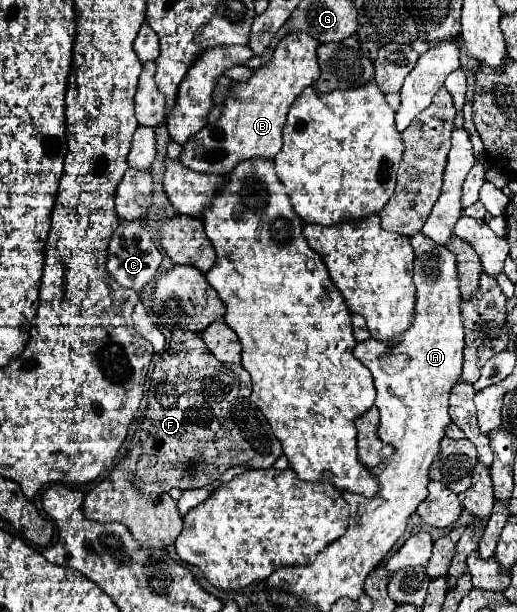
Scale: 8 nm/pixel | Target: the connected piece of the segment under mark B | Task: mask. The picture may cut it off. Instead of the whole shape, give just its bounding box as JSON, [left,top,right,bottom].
[179,31,319,175]

